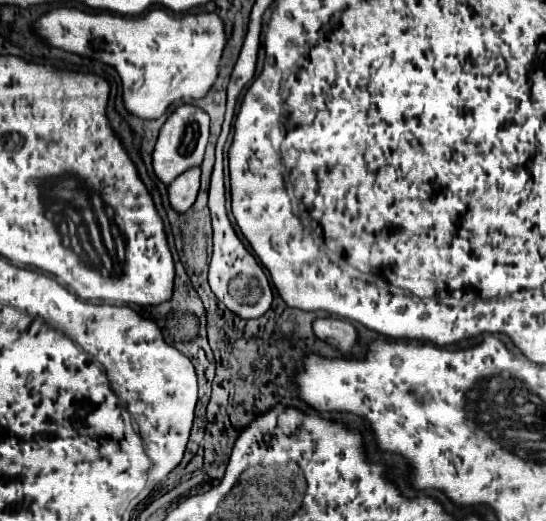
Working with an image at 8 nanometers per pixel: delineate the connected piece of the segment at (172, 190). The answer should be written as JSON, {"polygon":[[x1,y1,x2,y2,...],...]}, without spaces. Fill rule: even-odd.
{"polygon":[[194,166,194,170,186,170,186,174,180,174,168,186,168,198,174,210,186,212,194,204,198,188,200,188,200,166]]}

